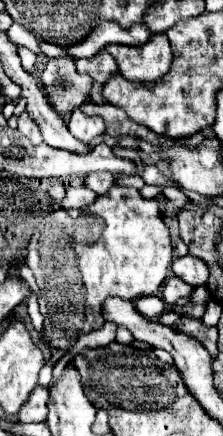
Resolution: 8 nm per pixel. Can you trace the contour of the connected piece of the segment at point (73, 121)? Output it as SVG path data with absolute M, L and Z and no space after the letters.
M74 108L68 120L68 130L72 132L74 138L82 142L90 142L94 136L104 134L104 120L100 116L84 116L80 108Z

